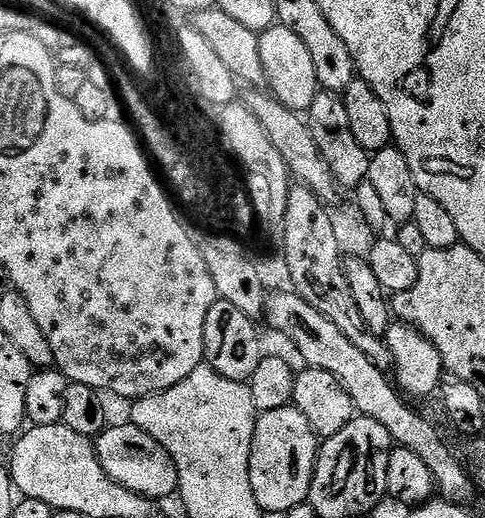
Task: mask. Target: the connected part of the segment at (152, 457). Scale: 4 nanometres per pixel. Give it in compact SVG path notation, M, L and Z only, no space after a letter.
M133 424L125 425L107 425L96 439L98 459L104 472L108 472L108 476L112 476L116 484L137 494L143 494L151 500L166 498L169 494L177 495L178 473L172 456L168 456L168 452L164 452L164 448L160 448L160 444L156 444L156 440L148 436L148 432L136 428Z

